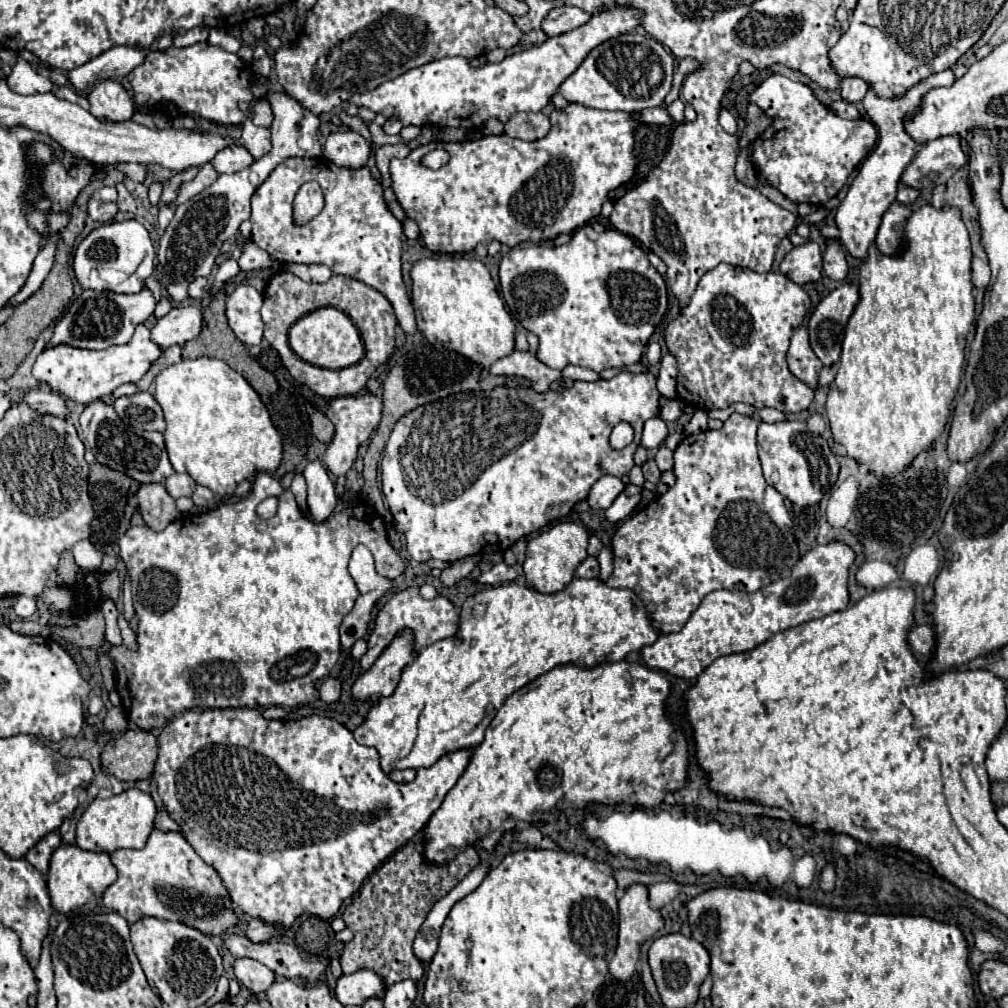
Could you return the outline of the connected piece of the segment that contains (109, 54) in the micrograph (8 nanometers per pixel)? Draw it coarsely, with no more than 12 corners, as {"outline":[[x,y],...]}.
{"outline":[[112,47],[70,71],[78,91],[120,79],[144,63],[150,49]]}

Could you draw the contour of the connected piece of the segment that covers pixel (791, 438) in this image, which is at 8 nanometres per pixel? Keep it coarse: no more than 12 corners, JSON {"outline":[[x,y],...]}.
{"outline":[[806,421],[762,423],[766,483],[816,505],[840,465]]}

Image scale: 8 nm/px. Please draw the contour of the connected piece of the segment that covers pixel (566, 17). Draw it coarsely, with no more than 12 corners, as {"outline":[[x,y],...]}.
{"outline":[[558,7],[544,19],[548,37],[588,23],[592,15],[580,7]]}

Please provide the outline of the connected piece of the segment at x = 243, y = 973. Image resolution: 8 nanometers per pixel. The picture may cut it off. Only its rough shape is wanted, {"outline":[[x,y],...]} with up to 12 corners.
{"outline":[[246,957],[234,975],[252,993],[264,993],[276,979],[268,967]]}

